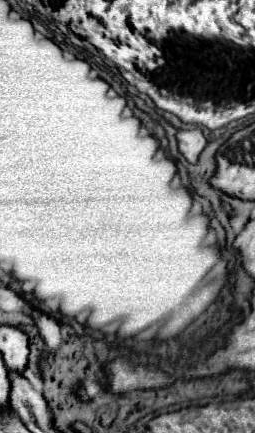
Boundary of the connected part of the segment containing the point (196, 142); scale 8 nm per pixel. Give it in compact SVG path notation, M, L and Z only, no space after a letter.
M201 129L177 131L177 147L179 147L179 153L187 159L187 163L197 163L197 157L205 145L207 145L207 139L203 137Z

